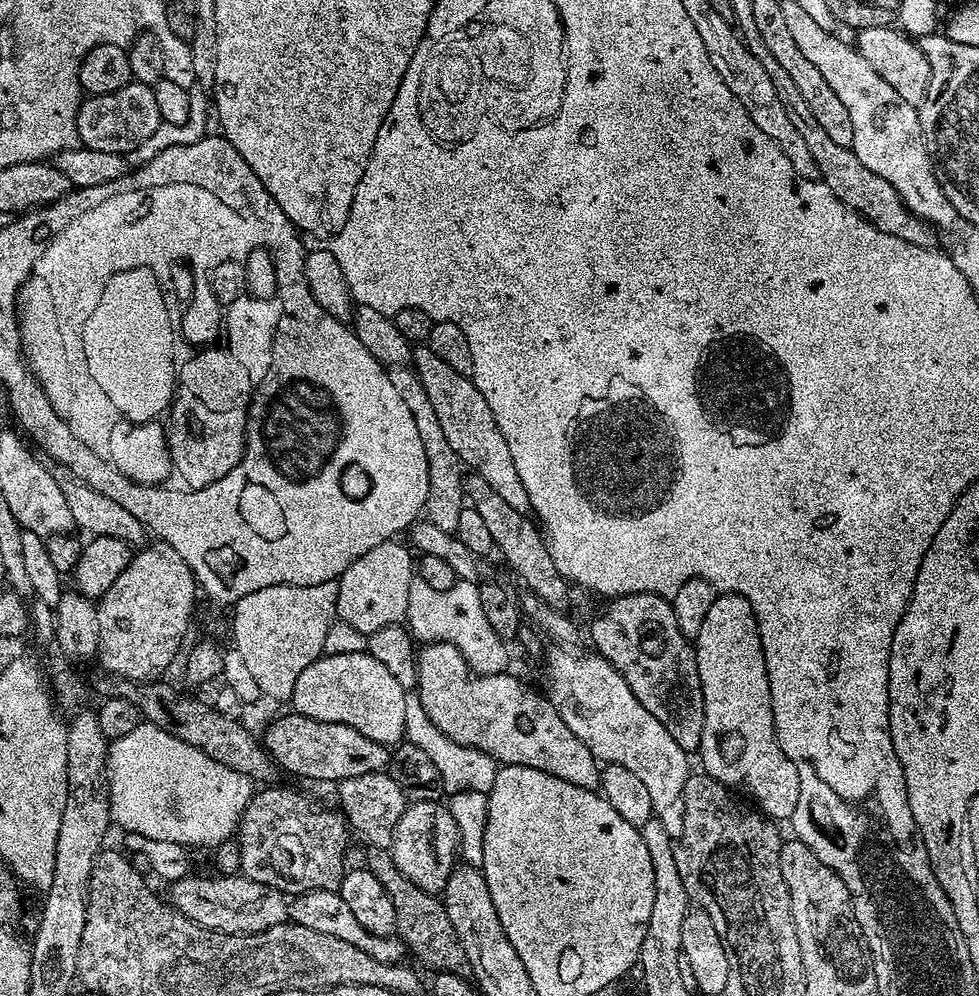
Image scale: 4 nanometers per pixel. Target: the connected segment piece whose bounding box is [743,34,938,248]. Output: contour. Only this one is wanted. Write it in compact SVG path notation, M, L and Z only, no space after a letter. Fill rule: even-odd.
M745 35L743 42L750 50L750 54L754 54L754 58L758 58L758 62L762 62L762 66L766 66L766 74L770 74L770 82L774 82L775 88L778 89L778 98L782 98L782 106L786 106L786 114L790 114L795 128L798 129L798 134L802 134L806 147L810 149L810 155L813 156L820 171L822 183L830 186L832 193L847 208L852 208L858 215L869 220L879 232L894 234L894 238L902 238L908 244L917 244L923 248L933 247L938 240L933 225L918 219L902 202L898 190L894 190L894 186L890 186L890 182L886 182L886 178L878 178L878 174L874 174L874 170L862 166L862 162L858 162L858 154L854 154L851 148L838 146L838 142L833 142L826 135L826 130L822 130L818 118L814 118L814 113L810 111L806 97L800 93L797 84L790 79L790 73L778 63L778 58L774 58L774 54L770 54L770 50L766 50L766 46L759 36Z

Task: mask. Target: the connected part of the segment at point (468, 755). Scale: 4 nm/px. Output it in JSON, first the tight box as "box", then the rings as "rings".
{"box":[404,694,498,794],"rings":[[[408,694],[405,700],[404,735],[407,743],[419,746],[434,761],[434,766],[438,766],[438,774],[444,783],[445,793],[451,794],[462,790],[478,790],[486,793],[490,791],[494,786],[494,778],[498,767],[497,760],[486,755],[480,748],[471,748],[446,738],[446,734],[442,734],[442,730],[438,730],[438,726],[434,726],[434,722],[430,722],[419,695]]]}

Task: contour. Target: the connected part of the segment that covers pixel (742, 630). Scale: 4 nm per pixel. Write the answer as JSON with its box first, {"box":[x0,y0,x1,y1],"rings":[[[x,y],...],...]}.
{"box":[694,592,798,821],"rings":[[[729,592],[717,595],[714,606],[710,606],[710,611],[702,622],[702,630],[698,630],[694,638],[694,647],[698,662],[698,678],[702,682],[704,699],[704,725],[698,753],[698,759],[704,763],[701,764],[703,771],[716,779],[719,784],[723,784],[725,788],[735,790],[737,793],[745,792],[753,800],[751,803],[773,821],[791,821],[794,806],[798,806],[798,770],[794,770],[794,762],[790,762],[782,746],[778,746],[768,671],[764,661],[758,622],[750,602]]]}

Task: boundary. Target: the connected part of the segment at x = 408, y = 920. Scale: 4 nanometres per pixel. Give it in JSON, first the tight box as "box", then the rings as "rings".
{"box":[364,846,472,979],"rings":[[[366,846],[364,849],[364,867],[370,870],[374,878],[386,888],[386,894],[393,903],[395,933],[403,941],[405,949],[430,972],[446,972],[458,974],[459,977],[471,979],[472,967],[461,940],[454,930],[454,924],[446,912],[443,901],[435,894],[422,890],[414,882],[406,878],[393,860],[389,849],[378,846]]]}

